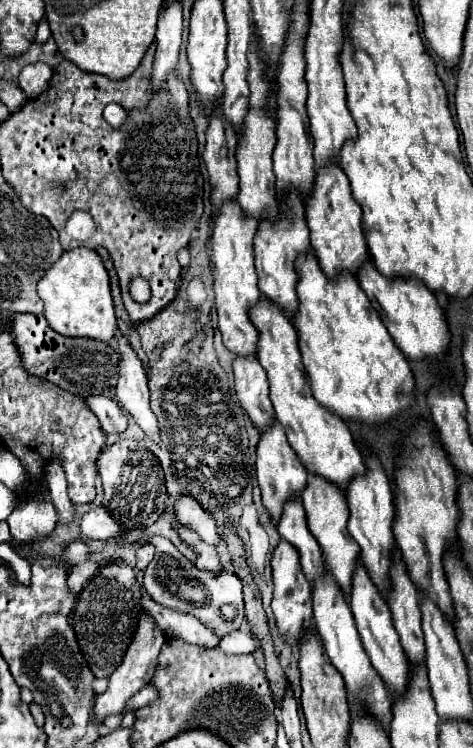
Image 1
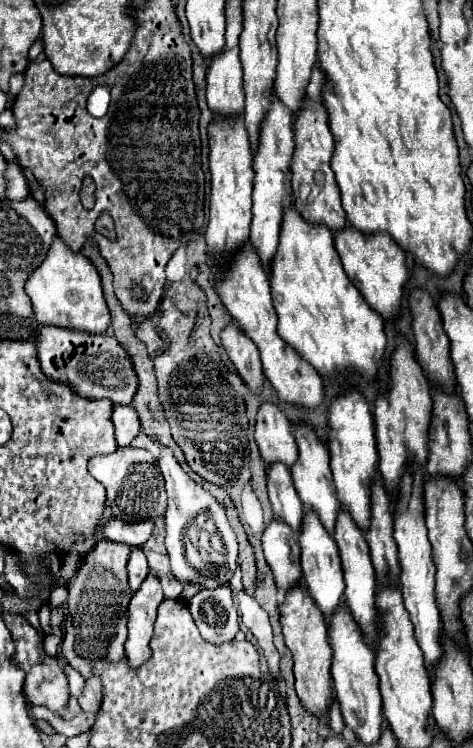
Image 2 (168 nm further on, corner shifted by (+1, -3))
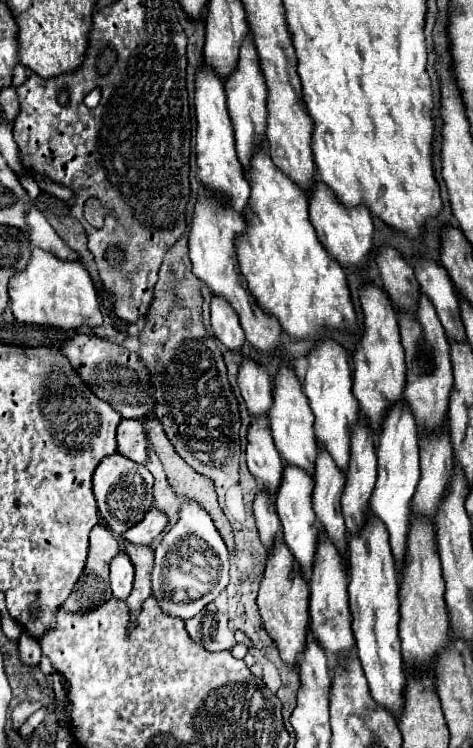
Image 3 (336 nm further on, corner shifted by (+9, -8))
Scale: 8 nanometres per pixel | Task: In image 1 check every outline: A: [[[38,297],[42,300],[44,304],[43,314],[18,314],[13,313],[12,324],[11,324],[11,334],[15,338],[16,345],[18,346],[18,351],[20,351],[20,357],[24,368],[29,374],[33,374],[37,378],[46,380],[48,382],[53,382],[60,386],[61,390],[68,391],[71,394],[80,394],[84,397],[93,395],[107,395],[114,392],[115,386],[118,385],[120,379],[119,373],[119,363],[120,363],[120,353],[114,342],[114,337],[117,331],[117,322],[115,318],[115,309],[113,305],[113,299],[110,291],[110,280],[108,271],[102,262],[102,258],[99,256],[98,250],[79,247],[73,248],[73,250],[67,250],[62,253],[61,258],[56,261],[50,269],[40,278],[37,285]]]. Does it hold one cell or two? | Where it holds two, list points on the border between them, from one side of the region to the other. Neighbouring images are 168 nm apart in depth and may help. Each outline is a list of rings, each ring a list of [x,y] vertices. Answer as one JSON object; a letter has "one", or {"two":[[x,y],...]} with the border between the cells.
{"A":{"two":[[43,314],[46,322],[61,335],[90,337],[111,343]]}}

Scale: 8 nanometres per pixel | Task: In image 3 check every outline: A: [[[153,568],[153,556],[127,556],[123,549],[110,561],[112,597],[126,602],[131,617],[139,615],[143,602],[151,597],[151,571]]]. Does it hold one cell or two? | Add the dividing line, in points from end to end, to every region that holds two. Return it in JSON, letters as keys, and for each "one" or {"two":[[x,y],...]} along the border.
{"A":{"two":[[129,556],[128,559],[133,569],[133,583],[124,601]]}}

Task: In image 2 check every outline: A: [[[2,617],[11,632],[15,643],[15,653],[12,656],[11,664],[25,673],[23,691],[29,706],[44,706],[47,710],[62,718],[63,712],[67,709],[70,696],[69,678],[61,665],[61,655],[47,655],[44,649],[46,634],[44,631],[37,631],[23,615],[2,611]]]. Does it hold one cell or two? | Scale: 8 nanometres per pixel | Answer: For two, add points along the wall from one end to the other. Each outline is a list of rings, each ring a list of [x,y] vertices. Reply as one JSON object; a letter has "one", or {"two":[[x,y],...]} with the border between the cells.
{"A":"one"}

